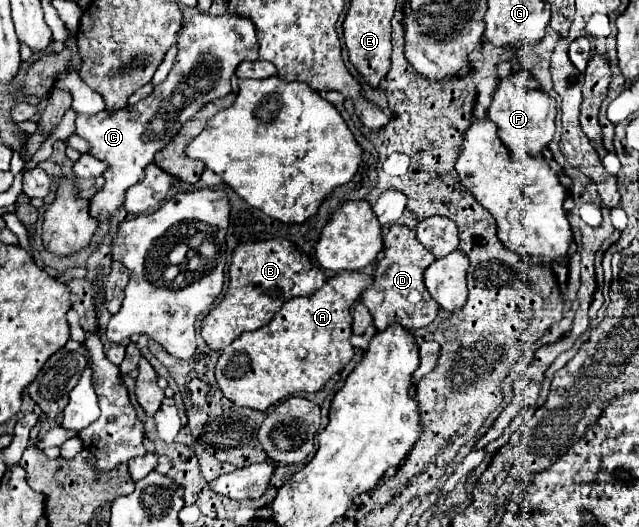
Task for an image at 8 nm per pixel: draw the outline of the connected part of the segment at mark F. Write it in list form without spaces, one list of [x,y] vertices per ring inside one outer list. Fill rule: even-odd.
[[[517,72],[499,82],[487,118],[497,124],[497,134],[513,158],[535,158],[555,134],[555,100],[539,88],[529,72]]]

